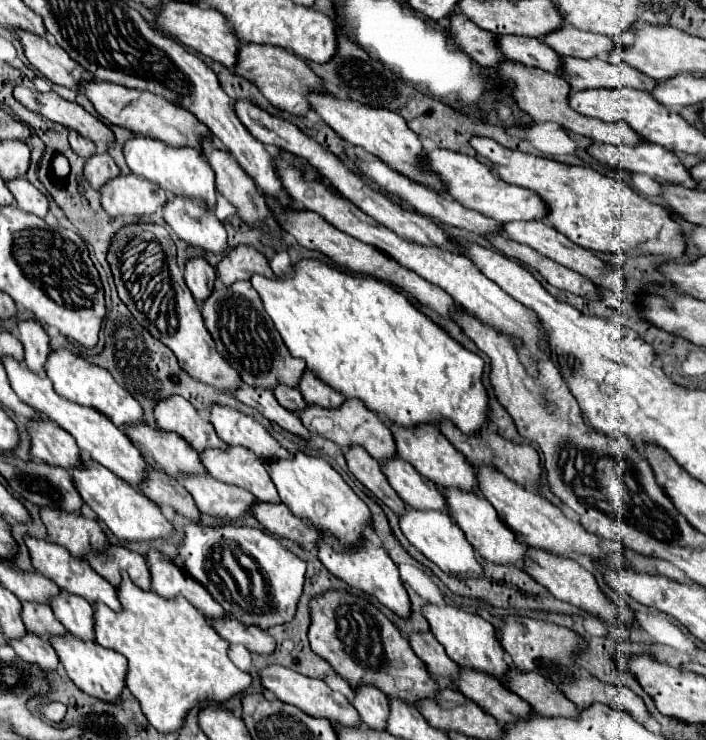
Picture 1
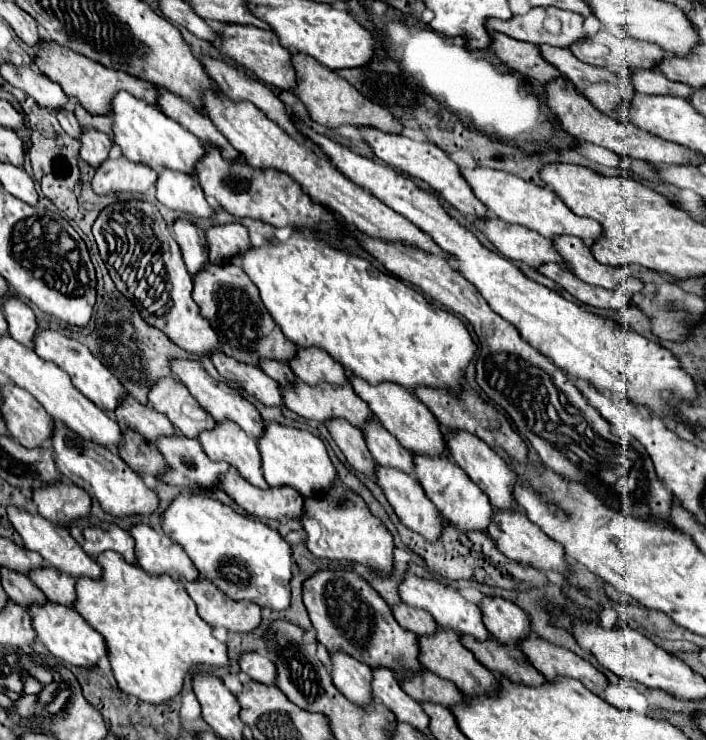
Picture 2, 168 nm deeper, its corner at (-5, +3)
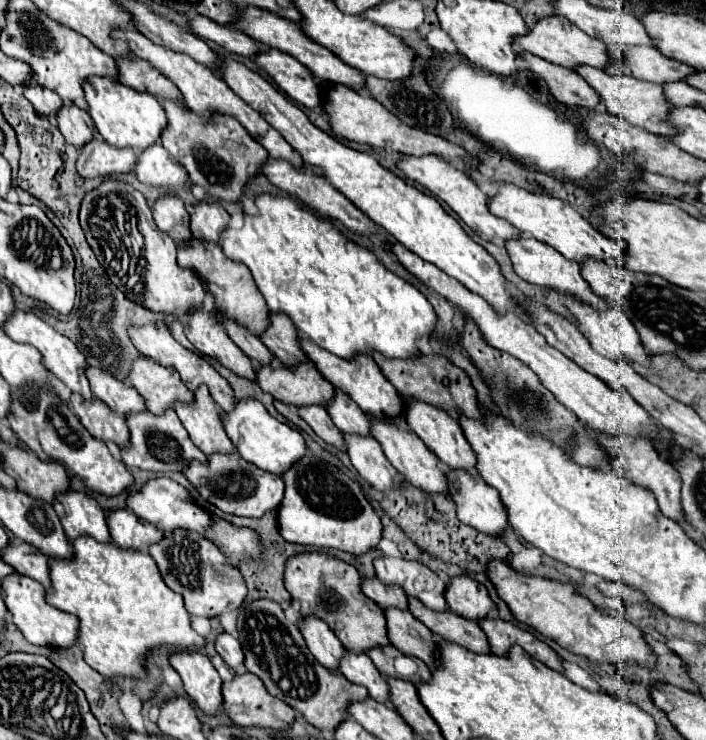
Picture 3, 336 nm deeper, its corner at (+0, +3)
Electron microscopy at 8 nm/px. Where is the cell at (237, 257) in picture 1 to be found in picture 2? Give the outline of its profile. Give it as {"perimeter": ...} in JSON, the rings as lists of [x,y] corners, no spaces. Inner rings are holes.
{"perimeter":[[[239,222],[211,226],[205,232],[205,238],[207,238],[211,262],[223,262],[229,260],[231,256],[241,256],[251,248],[247,228]]]}

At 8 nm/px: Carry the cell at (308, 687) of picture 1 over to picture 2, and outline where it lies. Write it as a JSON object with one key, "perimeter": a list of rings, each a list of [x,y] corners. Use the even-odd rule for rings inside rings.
{"perimeter":[[[243,652],[239,656],[239,668],[249,678],[261,682],[261,684],[275,684],[275,666],[267,656],[261,656],[257,652]]]}

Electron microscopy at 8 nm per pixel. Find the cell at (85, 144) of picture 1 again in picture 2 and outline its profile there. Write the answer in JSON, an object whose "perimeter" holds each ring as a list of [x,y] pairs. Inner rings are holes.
{"perimeter":[[[59,108],[59,110],[55,110],[55,112],[57,112],[57,120],[59,120],[59,124],[63,126],[63,130],[65,130],[71,138],[79,138],[79,136],[81,136],[81,126],[79,126],[73,110],[71,110],[71,108]]]}

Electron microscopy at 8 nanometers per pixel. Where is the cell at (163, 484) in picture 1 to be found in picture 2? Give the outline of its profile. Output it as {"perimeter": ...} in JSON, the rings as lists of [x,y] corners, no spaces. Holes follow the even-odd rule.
{"perimeter":[[[123,428],[123,446],[119,446],[119,456],[141,476],[157,476],[165,470],[165,460],[157,446],[127,428]]]}

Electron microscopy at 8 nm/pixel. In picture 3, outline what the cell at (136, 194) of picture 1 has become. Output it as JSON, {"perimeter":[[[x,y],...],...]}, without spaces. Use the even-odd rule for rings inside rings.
{"perimeter":[[[94,138],[82,148],[82,154],[76,162],[78,174],[82,178],[110,178],[134,172],[138,156],[134,150],[114,150],[102,138]]]}

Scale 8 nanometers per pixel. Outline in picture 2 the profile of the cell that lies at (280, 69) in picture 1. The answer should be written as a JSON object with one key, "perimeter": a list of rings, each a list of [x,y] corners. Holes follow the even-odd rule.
{"perimeter":[[[297,52],[291,58],[295,72],[297,72],[297,88],[295,94],[303,100],[303,104],[307,106],[311,120],[329,128],[337,128],[341,124],[345,126],[353,126],[353,128],[361,128],[361,126],[369,126],[369,128],[377,128],[381,132],[401,132],[403,126],[397,122],[397,118],[393,118],[393,114],[375,104],[369,102],[367,98],[363,98],[363,94],[359,94],[359,90],[355,90],[355,86],[351,86],[345,78],[339,78],[337,72],[327,70],[327,66],[315,62],[311,56]]]}

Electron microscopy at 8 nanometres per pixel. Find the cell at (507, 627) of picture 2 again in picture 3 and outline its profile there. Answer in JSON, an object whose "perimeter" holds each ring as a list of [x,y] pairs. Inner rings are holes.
{"perimeter":[[[470,576],[452,578],[448,582],[446,600],[448,600],[448,608],[454,614],[460,614],[462,618],[472,622],[490,618],[492,610],[496,610],[496,604],[488,596],[486,586],[472,580]]]}

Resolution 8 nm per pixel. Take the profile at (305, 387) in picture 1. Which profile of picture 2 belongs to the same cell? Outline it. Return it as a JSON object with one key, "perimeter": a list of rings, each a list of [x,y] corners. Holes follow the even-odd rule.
{"perimeter":[[[297,346],[297,354],[291,358],[289,366],[299,380],[311,386],[317,386],[321,382],[347,384],[343,366],[339,366],[339,362],[335,362],[325,350],[319,350],[315,346],[307,346],[307,350],[303,350],[303,346]]]}

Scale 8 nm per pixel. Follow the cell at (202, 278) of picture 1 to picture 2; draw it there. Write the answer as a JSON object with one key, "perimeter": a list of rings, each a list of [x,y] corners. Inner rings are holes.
{"perimeter":[[[177,218],[171,226],[171,232],[175,236],[175,242],[181,248],[181,254],[183,254],[189,274],[199,272],[203,268],[203,264],[209,260],[205,234],[199,232],[199,228],[187,218]]]}

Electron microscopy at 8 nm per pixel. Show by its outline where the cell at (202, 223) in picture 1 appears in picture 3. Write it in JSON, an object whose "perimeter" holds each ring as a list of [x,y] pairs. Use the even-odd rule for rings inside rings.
{"perimeter":[[[162,144],[150,146],[146,154],[138,154],[136,176],[142,184],[162,190],[186,190],[190,186],[184,166],[178,164]]]}

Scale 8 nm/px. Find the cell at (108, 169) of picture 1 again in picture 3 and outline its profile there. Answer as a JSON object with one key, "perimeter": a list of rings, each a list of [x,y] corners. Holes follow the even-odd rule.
{"perimeter":[[[76,104],[62,106],[56,114],[56,120],[66,142],[76,146],[78,150],[82,150],[82,146],[86,146],[94,138],[94,122],[90,114]]]}

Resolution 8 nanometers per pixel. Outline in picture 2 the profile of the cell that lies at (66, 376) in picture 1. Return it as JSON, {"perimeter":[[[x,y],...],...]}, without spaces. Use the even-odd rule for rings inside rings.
{"perimeter":[[[37,328],[35,336],[33,336],[33,350],[43,358],[43,360],[51,360],[55,364],[59,364],[59,368],[63,368],[69,376],[73,386],[85,394],[95,406],[99,406],[101,410],[115,410],[119,404],[119,398],[125,396],[125,388],[121,386],[121,382],[89,352],[89,348],[73,338],[63,336],[57,330],[49,330],[49,328]]]}

